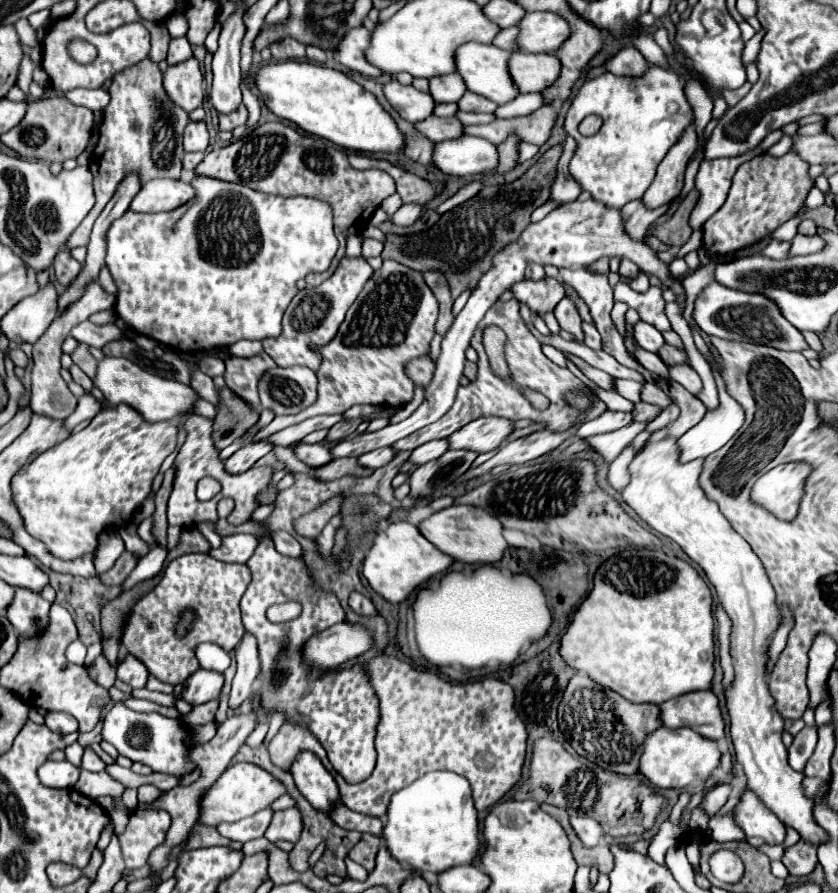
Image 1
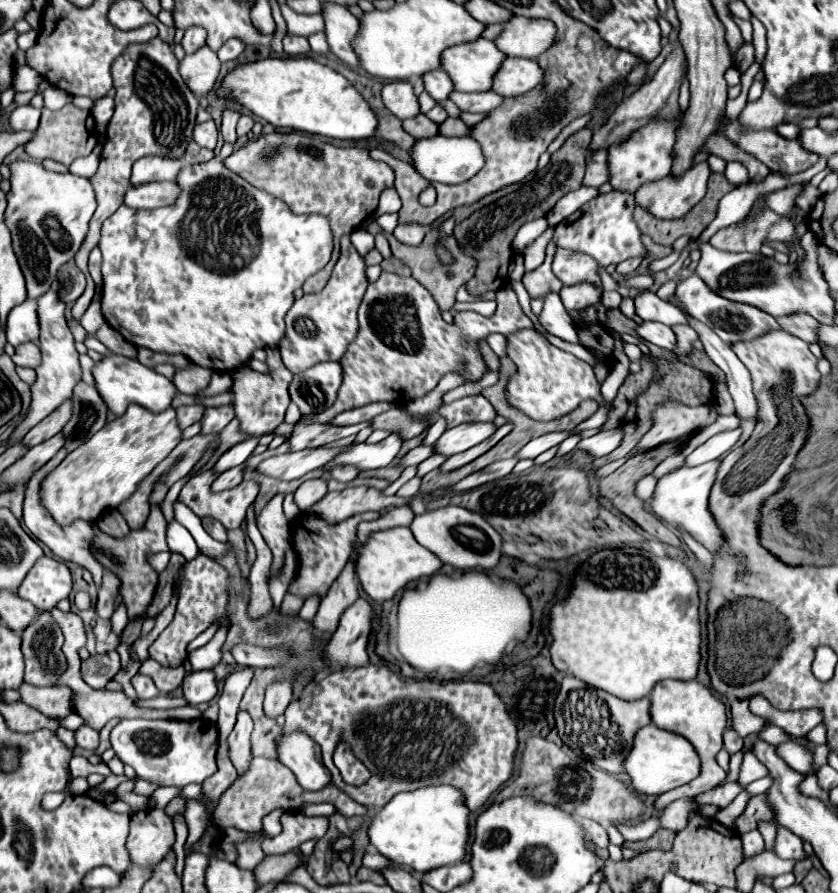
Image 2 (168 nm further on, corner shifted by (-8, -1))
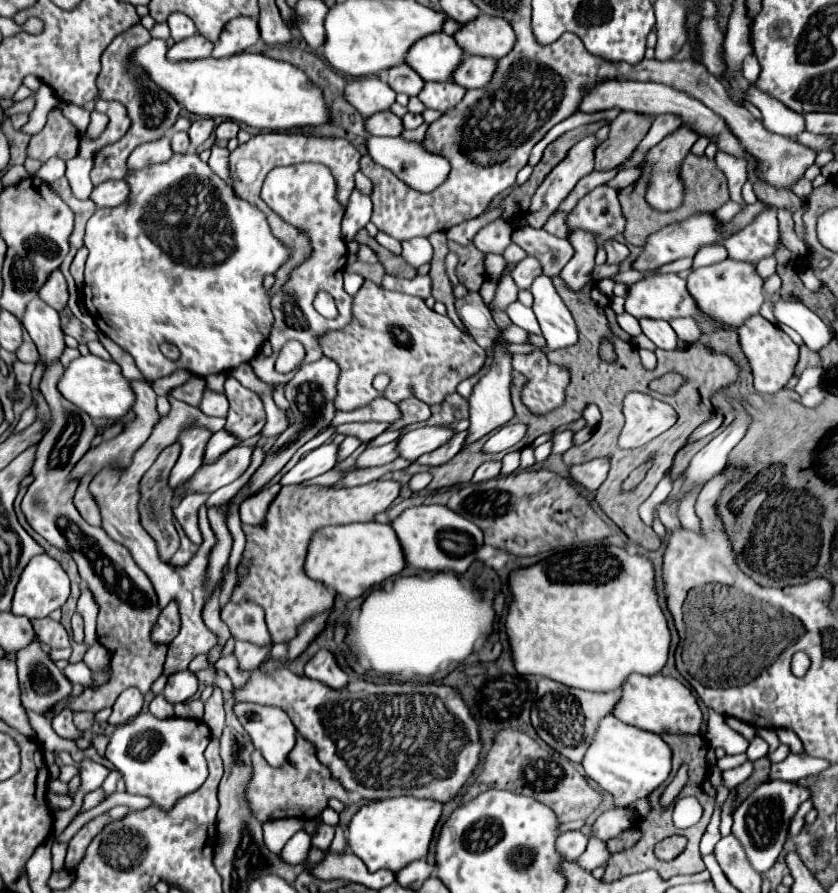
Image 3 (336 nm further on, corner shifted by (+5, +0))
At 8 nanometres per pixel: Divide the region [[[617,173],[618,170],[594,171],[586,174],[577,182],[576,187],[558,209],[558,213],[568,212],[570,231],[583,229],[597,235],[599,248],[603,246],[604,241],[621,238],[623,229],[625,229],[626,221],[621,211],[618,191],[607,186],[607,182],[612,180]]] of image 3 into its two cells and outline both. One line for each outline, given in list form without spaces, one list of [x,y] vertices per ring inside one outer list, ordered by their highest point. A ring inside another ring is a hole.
[[[618,170],[594,171],[583,176],[583,178],[577,182],[576,187],[571,191],[567,199],[560,204],[558,213],[561,213],[562,211],[570,212],[575,208],[575,205],[582,196],[585,196],[585,194],[588,194],[588,192],[591,192],[591,190],[599,185],[607,184],[607,182],[612,180],[617,173]]]
[[[599,185],[582,196],[578,203],[568,212],[570,231],[583,229],[593,232],[598,237],[598,247],[604,241],[621,238],[626,221],[624,220],[618,191]]]

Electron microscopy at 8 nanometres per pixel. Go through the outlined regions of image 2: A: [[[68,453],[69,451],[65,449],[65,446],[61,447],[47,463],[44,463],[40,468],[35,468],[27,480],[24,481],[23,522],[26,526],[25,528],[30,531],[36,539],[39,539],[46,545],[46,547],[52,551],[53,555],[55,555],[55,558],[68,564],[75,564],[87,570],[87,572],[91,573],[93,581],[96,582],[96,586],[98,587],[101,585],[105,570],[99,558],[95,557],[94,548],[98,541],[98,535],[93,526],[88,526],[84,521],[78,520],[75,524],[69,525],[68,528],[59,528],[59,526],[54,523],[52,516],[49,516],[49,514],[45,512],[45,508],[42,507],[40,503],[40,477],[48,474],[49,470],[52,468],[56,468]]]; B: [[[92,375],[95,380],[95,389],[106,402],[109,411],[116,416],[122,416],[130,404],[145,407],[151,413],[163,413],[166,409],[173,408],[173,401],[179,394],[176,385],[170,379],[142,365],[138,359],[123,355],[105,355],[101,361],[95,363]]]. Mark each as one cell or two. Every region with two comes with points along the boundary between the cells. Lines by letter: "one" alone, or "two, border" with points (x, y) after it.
A: one
B: one

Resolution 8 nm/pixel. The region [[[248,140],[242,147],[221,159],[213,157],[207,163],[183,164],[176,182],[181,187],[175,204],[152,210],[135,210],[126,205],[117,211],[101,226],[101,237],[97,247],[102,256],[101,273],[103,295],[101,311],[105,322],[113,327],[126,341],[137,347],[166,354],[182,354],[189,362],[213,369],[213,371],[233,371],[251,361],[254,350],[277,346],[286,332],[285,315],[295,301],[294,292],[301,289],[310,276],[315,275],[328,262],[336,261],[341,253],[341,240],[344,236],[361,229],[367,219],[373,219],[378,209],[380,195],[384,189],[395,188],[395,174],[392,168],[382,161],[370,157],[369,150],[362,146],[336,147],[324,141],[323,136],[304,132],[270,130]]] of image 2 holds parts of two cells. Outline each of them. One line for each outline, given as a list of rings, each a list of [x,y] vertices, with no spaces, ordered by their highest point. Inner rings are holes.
[[[270,130],[261,133],[259,136],[248,140],[242,147],[235,148],[235,151],[223,159],[221,163],[240,175],[250,185],[267,191],[273,197],[285,201],[293,213],[323,214],[330,220],[330,226],[335,241],[335,250],[332,255],[334,261],[338,260],[341,253],[341,240],[344,236],[361,229],[367,219],[373,219],[378,209],[380,195],[384,189],[395,188],[395,174],[392,168],[382,161],[370,157],[369,150],[362,146],[336,147],[334,144],[324,141],[323,136],[307,134],[304,132]]]
[[[218,156],[207,163],[196,165],[183,164],[176,182],[181,187],[180,196],[175,204],[152,210],[135,210],[126,205],[117,211],[101,226],[101,237],[97,247],[102,256],[101,273],[103,277],[103,295],[101,311],[105,322],[113,327],[126,341],[137,347],[146,347],[152,351],[166,354],[182,354],[189,362],[213,369],[213,371],[233,371],[251,361],[254,350],[277,346],[286,332],[285,315],[295,301],[294,292],[301,289],[310,276],[315,275],[332,262],[335,241],[327,216],[318,213],[293,213],[290,206],[282,199],[273,197],[267,191],[253,187],[240,175],[229,171]]]

